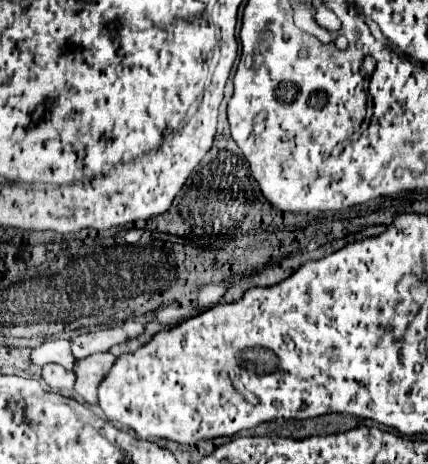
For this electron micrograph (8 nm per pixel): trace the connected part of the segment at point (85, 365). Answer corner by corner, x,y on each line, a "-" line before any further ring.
100,352
100,354
92,354
88,358
76,360
76,384
74,390
88,402
88,404
96,404
96,390
98,384
102,382
104,374
112,368
116,356
112,356
110,352

